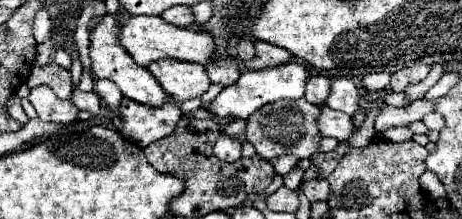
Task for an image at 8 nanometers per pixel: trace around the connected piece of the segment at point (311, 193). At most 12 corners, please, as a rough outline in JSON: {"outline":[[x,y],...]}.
{"outline":[[328,180],[304,182],[310,202],[328,202]]}

